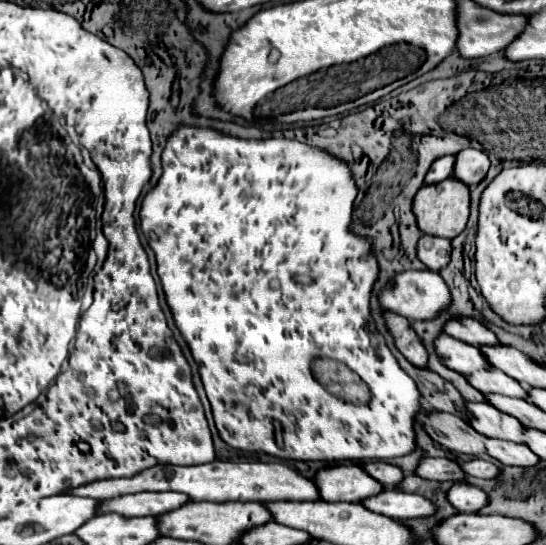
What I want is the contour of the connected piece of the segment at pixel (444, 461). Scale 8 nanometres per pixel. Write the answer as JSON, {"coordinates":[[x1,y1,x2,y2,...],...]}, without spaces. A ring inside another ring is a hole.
{"coordinates":[[422,458,416,474,438,482,464,482,466,478,460,464,450,458]]}

